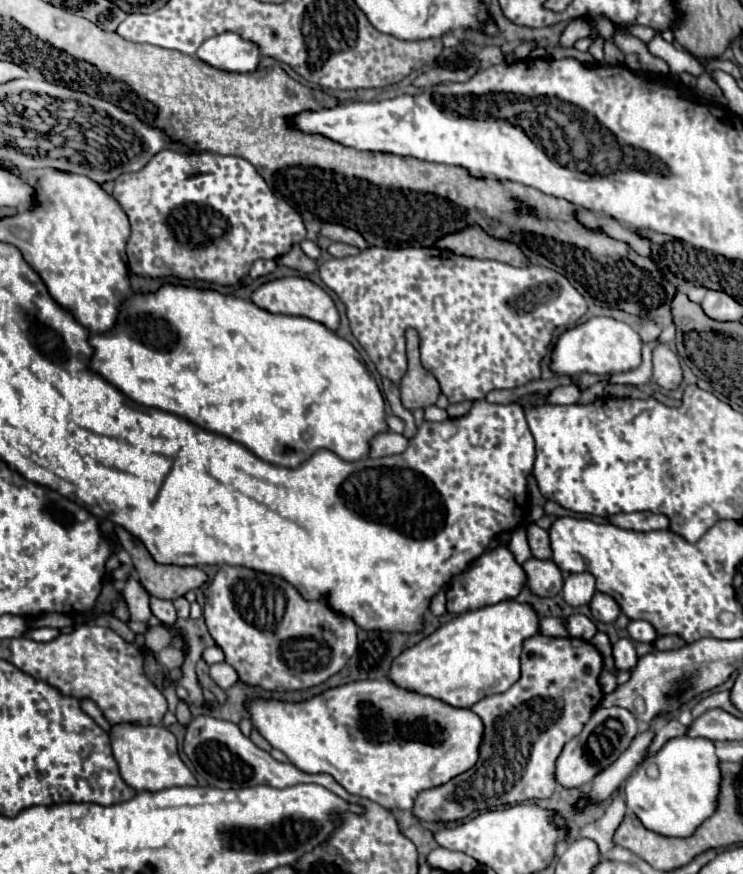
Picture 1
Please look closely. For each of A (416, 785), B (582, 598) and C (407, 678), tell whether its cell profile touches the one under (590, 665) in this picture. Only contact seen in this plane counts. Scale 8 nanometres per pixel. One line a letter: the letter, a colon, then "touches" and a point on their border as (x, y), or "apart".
A: touches (464, 770)
B: apart
C: touches (515, 681)

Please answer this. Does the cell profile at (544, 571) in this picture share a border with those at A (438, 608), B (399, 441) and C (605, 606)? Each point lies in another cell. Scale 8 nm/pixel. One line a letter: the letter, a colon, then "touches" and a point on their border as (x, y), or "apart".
A: apart
B: apart
C: apart

